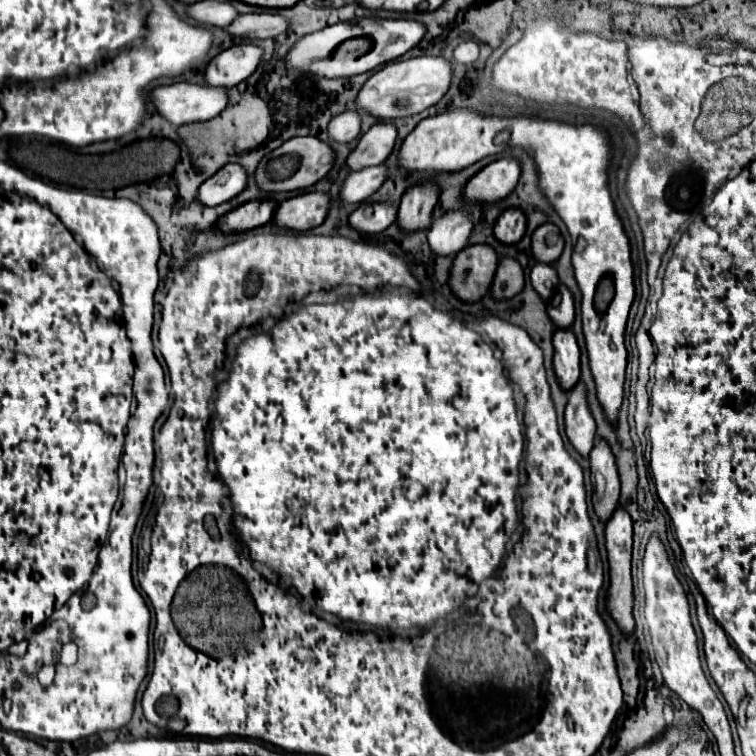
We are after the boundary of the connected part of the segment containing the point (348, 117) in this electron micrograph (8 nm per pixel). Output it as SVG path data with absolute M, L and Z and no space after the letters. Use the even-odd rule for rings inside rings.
M344 111L330 119L328 135L338 143L350 143L360 133L360 115L354 111Z

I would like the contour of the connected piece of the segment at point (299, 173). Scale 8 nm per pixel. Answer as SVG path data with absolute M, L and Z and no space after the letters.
M294 137L286 143L282 143L278 149L270 151L262 161L258 163L254 171L254 181L260 191L266 193L280 193L280 191L296 191L312 187L316 181L320 181L334 163L334 151L322 143L316 137Z

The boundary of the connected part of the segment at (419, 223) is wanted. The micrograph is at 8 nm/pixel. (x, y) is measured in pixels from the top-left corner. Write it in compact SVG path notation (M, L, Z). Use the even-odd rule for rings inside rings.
M424 185L412 187L404 193L398 207L398 227L406 233L414 233L414 229L430 229L432 209L438 201L438 187Z

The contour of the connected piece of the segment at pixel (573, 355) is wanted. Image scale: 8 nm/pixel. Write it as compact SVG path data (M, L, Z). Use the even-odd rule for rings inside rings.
M568 329L554 333L554 371L564 391L570 391L580 379L580 349Z

